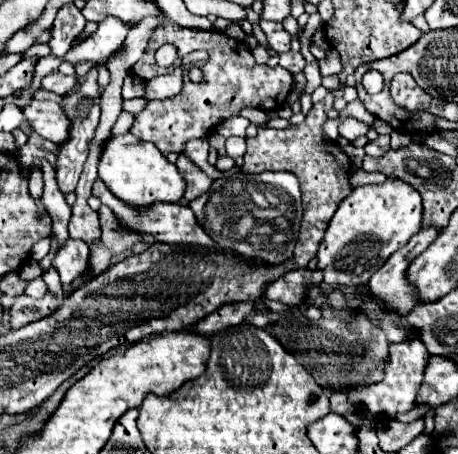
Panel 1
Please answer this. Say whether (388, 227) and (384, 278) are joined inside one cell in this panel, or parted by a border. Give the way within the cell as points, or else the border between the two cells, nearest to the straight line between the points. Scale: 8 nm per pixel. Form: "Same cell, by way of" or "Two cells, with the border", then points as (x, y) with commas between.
Two cells, with the border (367, 285), (373, 273), (376, 273), (376, 270), (380, 269), (394, 252), (404, 247), (412, 239), (412, 236), (415, 236), (421, 230), (421, 227)

